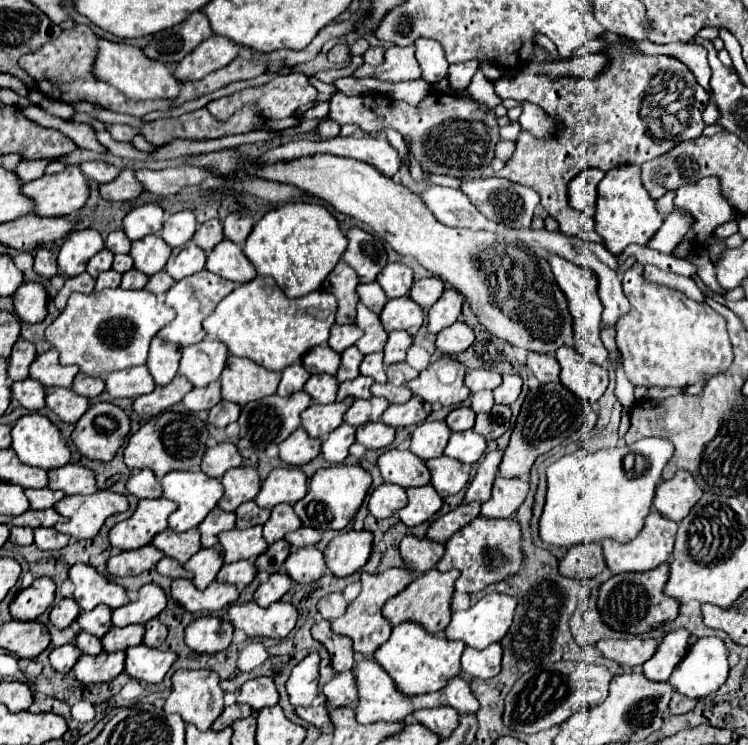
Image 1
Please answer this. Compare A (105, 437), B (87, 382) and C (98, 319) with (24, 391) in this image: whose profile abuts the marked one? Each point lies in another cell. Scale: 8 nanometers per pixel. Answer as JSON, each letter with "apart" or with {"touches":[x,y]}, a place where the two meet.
{"A":"apart","B":"apart","C":"apart"}

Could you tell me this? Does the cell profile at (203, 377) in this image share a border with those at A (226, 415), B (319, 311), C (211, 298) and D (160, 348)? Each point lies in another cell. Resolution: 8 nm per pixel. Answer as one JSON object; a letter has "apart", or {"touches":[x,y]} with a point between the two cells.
{"A":"apart","B":{"touches":[220,341]},"C":{"touches":[195,343]},"D":{"touches":[179,361]}}

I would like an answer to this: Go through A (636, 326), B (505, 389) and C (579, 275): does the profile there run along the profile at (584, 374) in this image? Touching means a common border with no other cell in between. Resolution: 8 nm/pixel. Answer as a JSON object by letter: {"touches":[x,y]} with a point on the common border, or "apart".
{"A":"apart","B":"apart","C":{"touches":[585,358]}}

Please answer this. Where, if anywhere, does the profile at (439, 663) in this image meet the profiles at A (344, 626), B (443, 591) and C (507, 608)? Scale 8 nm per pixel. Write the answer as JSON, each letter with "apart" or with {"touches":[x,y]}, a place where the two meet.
{"A":{"touches":[382,643]},"B":{"touches":[417,624]},"C":{"touches":[456,640]}}

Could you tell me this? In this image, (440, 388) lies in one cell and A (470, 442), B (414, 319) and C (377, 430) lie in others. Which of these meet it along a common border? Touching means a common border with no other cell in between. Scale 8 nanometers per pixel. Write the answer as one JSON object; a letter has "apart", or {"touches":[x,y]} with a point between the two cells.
{"A":"apart","B":"apart","C":"apart"}

